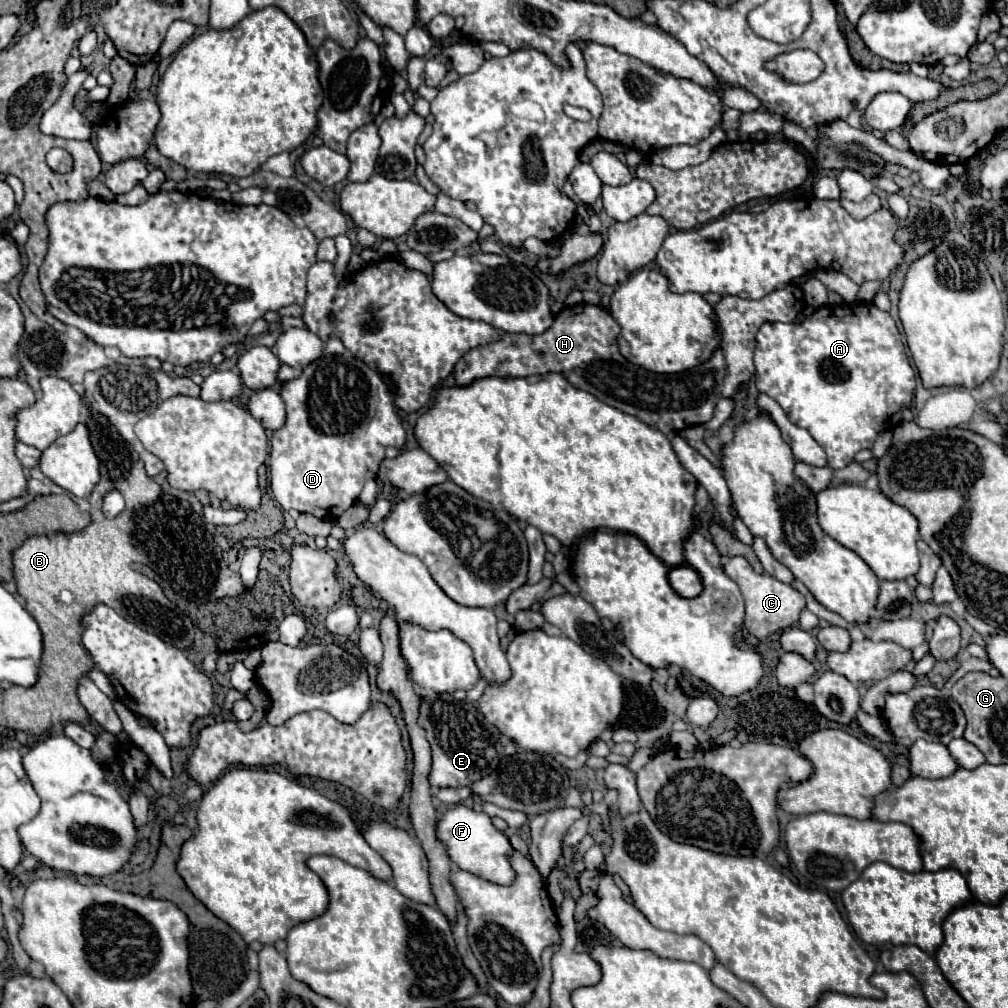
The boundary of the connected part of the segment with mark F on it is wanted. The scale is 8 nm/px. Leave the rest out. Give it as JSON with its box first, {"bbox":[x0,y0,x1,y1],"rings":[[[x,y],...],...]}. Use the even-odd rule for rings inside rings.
{"bbox":[435,805,515,885],"rings":[[[453,805],[441,813],[435,829],[439,841],[445,845],[449,859],[463,871],[479,875],[491,883],[509,885],[515,879],[515,873],[507,861],[507,855],[513,851],[505,833],[497,831],[491,819],[485,813],[477,813],[465,805]]]}

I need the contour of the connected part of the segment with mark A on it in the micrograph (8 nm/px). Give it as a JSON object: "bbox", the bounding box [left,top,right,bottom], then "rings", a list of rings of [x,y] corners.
{"bbox":[755,303,915,469],"rings":[[[853,303],[853,305],[837,305],[837,307],[831,307],[831,305],[825,305],[821,309],[817,309],[811,317],[807,317],[803,323],[765,323],[761,325],[759,333],[757,333],[757,347],[755,347],[755,383],[757,383],[757,389],[761,393],[767,393],[771,399],[775,399],[783,411],[787,413],[787,417],[799,425],[799,427],[805,427],[813,439],[823,447],[823,451],[827,453],[827,465],[831,469],[841,469],[845,465],[849,465],[855,457],[857,451],[861,449],[871,449],[873,443],[875,443],[875,437],[879,431],[883,429],[893,429],[901,423],[901,411],[905,407],[911,405],[911,399],[913,399],[913,391],[915,391],[915,371],[913,367],[909,365],[909,359],[905,355],[905,347],[903,347],[903,341],[901,341],[901,335],[899,335],[899,329],[893,321],[893,317],[881,309],[877,309],[873,303]]]}

